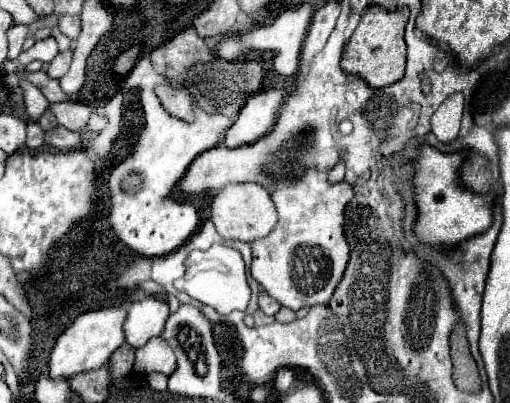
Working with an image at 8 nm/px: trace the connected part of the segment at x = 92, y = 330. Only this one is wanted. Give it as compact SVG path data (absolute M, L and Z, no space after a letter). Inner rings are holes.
M126 307L96 309L80 315L54 343L48 361L50 379L70 379L82 371L104 367L110 355L124 343L124 329L122 329L124 319L126 319Z

